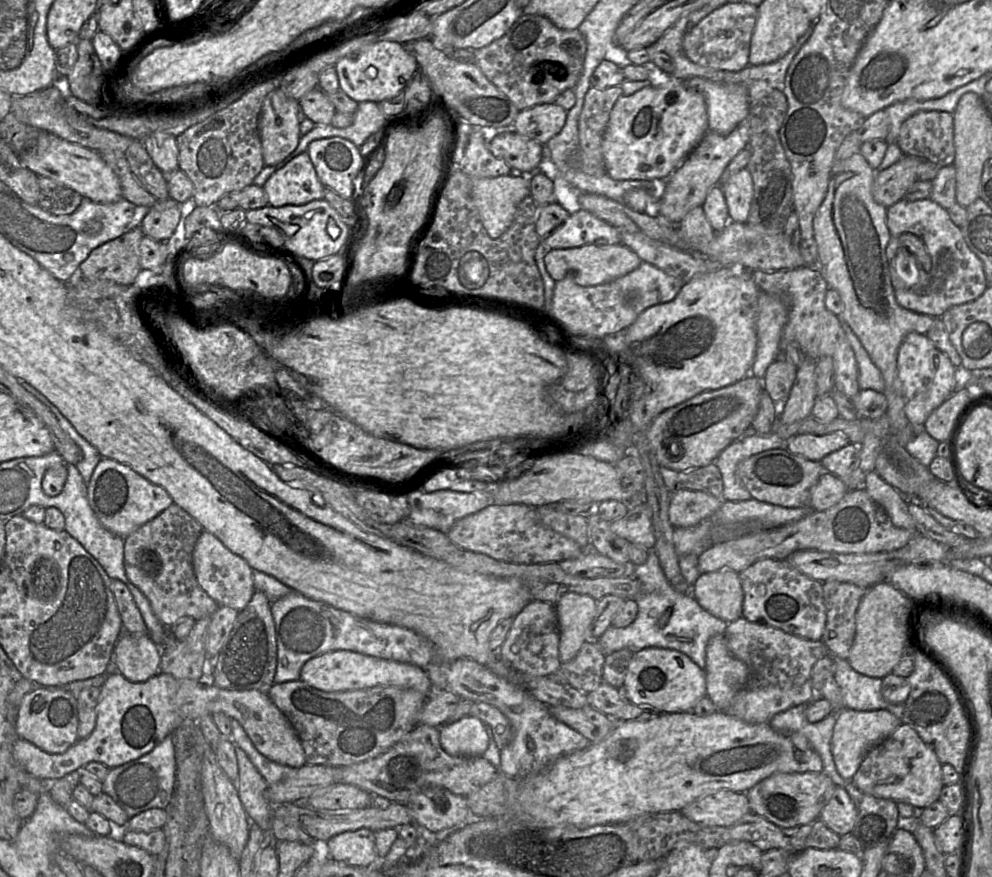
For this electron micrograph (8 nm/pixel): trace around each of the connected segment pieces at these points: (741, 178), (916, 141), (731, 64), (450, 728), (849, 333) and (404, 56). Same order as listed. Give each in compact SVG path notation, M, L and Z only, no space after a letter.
M747 168L732 174L723 184L722 191L730 221L746 223L753 199L753 180Z
M919 111L900 128L896 143L904 155L949 166L955 158L954 117L942 111Z
M747 2L726 3L704 17L683 38L683 49L693 63L714 70L738 72L749 65L750 43L758 7Z
M467 716L440 727L440 742L452 756L482 756L489 747L485 724L477 717Z
M842 323L842 328L853 349L858 365L858 385L860 390L871 389L883 393L885 384L880 370L872 362L870 356L851 327L847 323Z
M380 41L341 58L335 65L340 89L352 100L380 103L404 91L407 83L419 71L416 59L394 41Z

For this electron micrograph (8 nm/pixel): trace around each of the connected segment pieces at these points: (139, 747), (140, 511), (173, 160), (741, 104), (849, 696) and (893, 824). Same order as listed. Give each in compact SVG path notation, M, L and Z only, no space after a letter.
M208 665L204 678L199 681L178 680L162 672L145 682L131 682L120 673L108 675L101 686L96 712L93 732L65 752L50 754L29 741L18 739L13 745L14 759L31 775L51 783L90 762L100 762L111 769L136 760L152 751L166 736L174 734L185 720L198 721L206 715L223 713L241 725L254 747L268 759L294 768L306 764L296 731L268 694L219 688L213 684L213 671Z
M102 458L87 484L88 501L101 525L125 538L158 516L174 502L169 493L136 473L126 464Z
M155 132L142 140L154 164L164 173L171 174L178 168L176 137L164 132Z
M692 77L684 80L683 85L703 95L710 131L728 135L749 114L748 89L743 84L726 84Z
M832 656L835 664L835 680L839 685L844 707L858 711L887 710L901 719L904 704L892 704L884 700L881 678L872 678L858 673L847 660Z
M852 782L845 789L857 809L851 834L860 842L863 851L889 842L900 827L898 803L865 794Z

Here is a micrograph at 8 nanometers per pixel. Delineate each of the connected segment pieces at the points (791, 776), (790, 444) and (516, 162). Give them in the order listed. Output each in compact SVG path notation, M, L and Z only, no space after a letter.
M823 772L775 773L748 790L751 811L782 828L794 828L817 819L836 786Z
M836 431L825 435L796 435L786 442L786 448L793 454L821 462L826 455L841 449L848 443L847 435L842 431Z
M501 131L488 142L488 149L496 158L522 174L533 174L539 170L542 148L539 142L527 139L515 131Z

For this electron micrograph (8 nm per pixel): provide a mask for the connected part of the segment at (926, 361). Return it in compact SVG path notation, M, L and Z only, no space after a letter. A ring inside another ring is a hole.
M908 333L898 349L898 377L905 396L905 414L909 422L923 425L928 416L959 388L958 369L925 335Z

